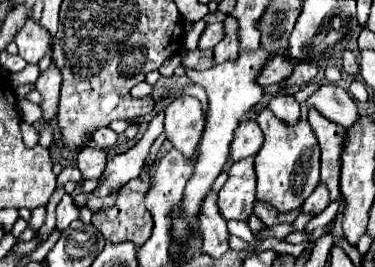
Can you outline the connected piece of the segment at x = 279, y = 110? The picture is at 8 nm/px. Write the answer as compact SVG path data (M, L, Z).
M280 91L276 97L270 99L268 107L276 117L280 117L286 123L296 123L300 117L300 107L294 97L290 97L286 91Z

